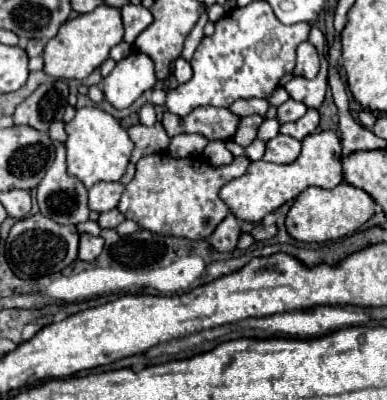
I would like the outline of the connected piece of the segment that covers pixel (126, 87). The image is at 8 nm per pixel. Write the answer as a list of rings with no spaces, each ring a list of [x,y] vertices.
[[[134,52],[120,60],[116,68],[102,80],[102,92],[116,110],[124,110],[140,94],[154,88],[156,82],[154,62],[146,54]]]

